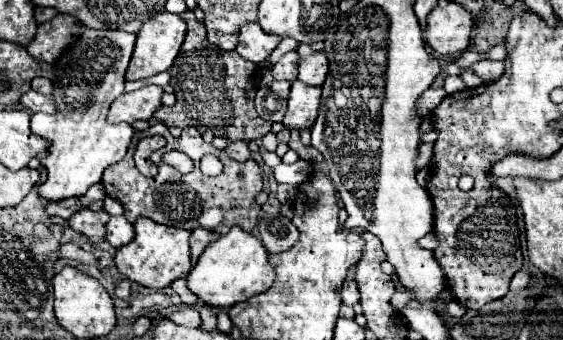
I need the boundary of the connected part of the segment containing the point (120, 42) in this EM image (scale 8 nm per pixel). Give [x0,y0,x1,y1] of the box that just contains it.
[31,26,135,202]

